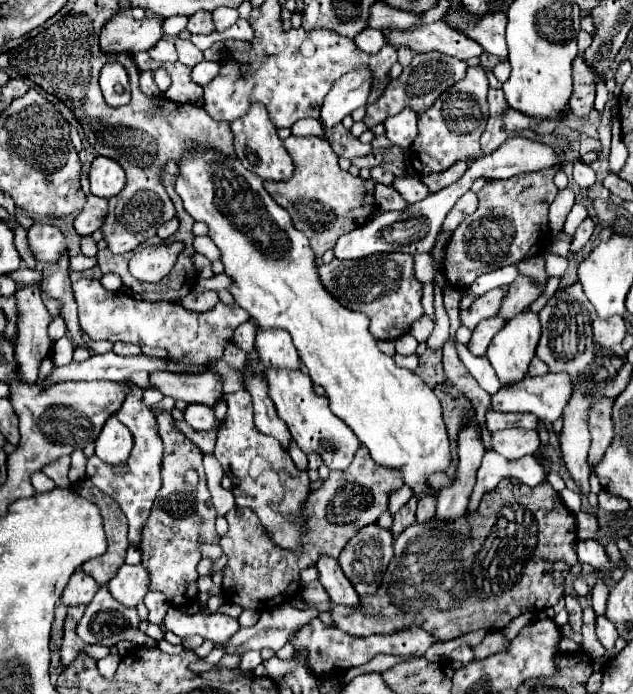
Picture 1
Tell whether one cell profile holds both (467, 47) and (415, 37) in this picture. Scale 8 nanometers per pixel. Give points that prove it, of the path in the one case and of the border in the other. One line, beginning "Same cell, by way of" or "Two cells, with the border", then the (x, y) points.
Same cell, by way of (461, 47)

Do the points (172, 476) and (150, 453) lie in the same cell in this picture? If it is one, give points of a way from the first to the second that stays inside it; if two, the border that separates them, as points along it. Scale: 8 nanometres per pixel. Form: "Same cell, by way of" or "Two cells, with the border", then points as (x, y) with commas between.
Two cells, with the border (140, 549), (144, 526), (149, 520), (157, 493), (162, 485), (162, 439), (159, 437), (156, 415)

